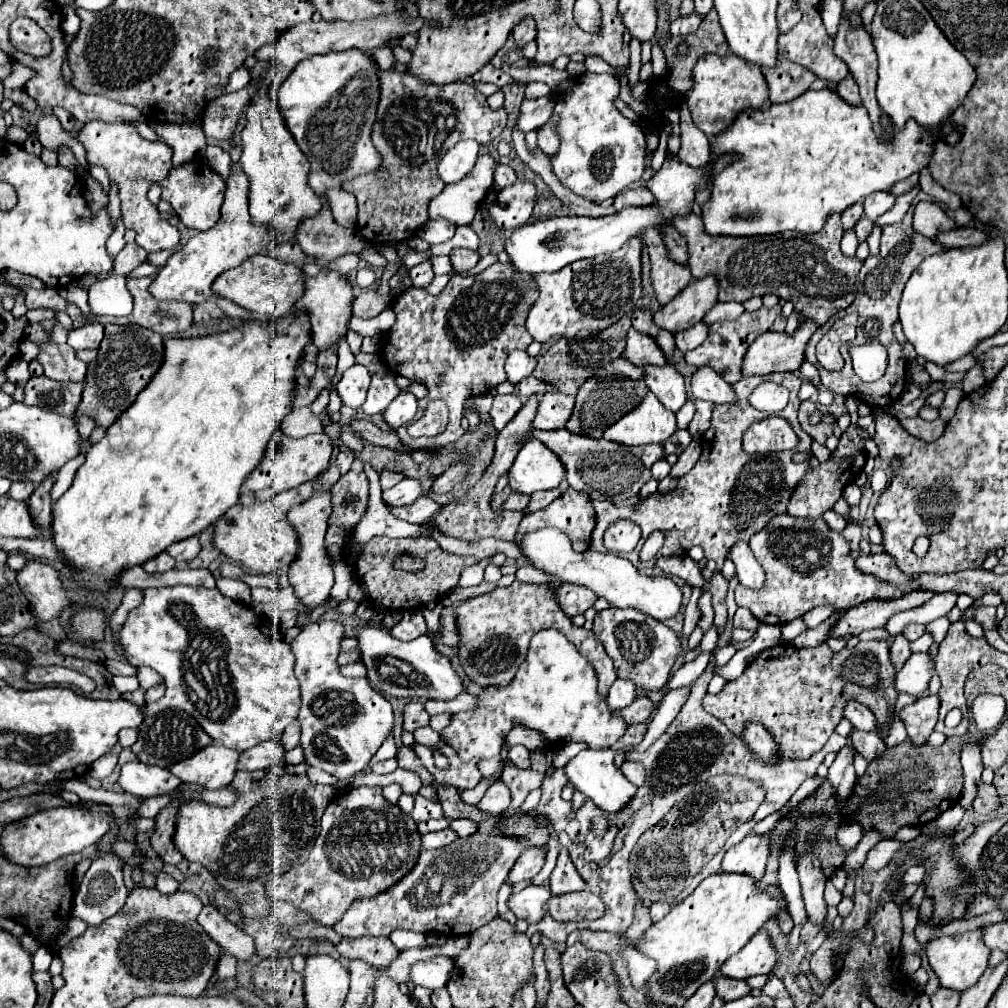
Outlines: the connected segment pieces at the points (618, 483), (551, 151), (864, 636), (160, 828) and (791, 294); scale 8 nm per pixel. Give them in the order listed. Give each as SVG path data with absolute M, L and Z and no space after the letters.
M566 428L562 430L534 430L528 440L540 440L546 448L550 448L566 468L568 484L574 490L588 492L594 500L608 500L612 504L626 502L638 496L640 488L650 480L650 466L662 458L664 454L680 454L692 441L692 436L686 430L678 430L672 438L660 444L646 444L646 446L622 446L606 440L594 440L588 436L572 434Z
M552 116L542 128L538 128L538 148L552 158L558 152L558 144L560 136L556 132L556 116Z
M882 628L882 630L866 630L860 633L858 637L860 641L890 640L890 634L888 634L886 628Z
M176 800L172 804L168 804L166 808L160 810L160 814L154 818L156 820L156 828L150 836L150 846L152 850L164 860L164 864L178 864L182 860L180 852L174 848L172 836L174 836L174 822L176 822L176 812L178 806L182 802Z
M694 212L692 216L684 216L684 220L676 220L674 226L688 240L688 266L692 270L692 278L702 280L712 274L720 286L720 302L746 302L754 296L776 294L778 298L794 304L800 324L812 320L814 324L824 326L832 314L848 308L854 300L856 276L862 262L840 252L840 240L844 236L840 216L830 216L826 226L816 234L780 232L774 236L750 238L710 236L704 232L704 224Z

